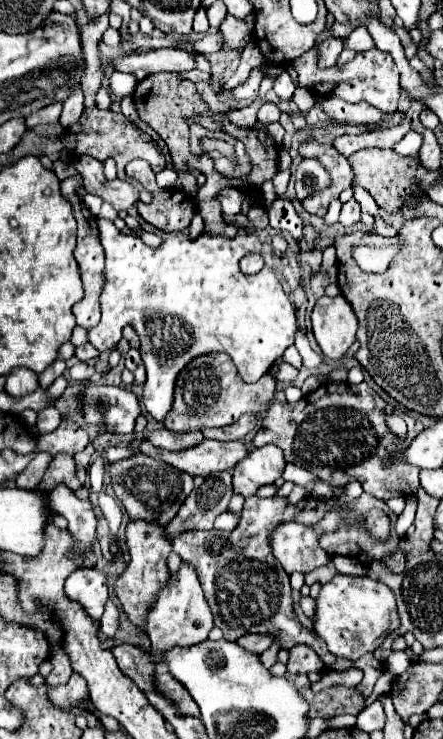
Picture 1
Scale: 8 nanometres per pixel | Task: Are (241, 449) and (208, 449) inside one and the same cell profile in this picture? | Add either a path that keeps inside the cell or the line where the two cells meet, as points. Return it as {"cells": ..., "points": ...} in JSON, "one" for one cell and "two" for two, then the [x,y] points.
{"cells":"one","points":[[223,451]]}

